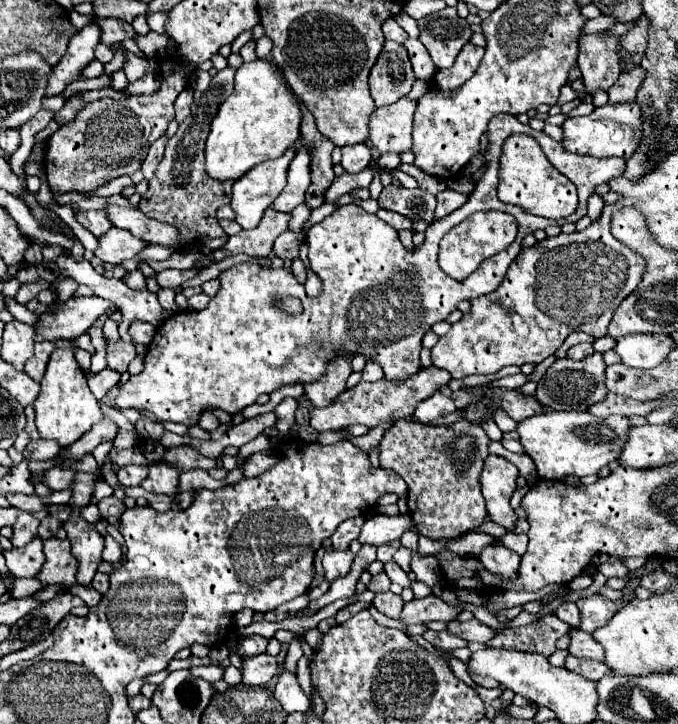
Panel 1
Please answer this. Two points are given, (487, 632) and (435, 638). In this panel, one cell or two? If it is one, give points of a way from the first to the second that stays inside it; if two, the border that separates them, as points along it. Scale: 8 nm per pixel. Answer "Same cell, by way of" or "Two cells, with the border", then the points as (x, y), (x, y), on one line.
Two cells, with the border (447, 630), (450, 631), (450, 633), (454, 633), (454, 635), (459, 635), (460, 637), (463, 637), (464, 639), (466, 639), (466, 641), (469, 642)

